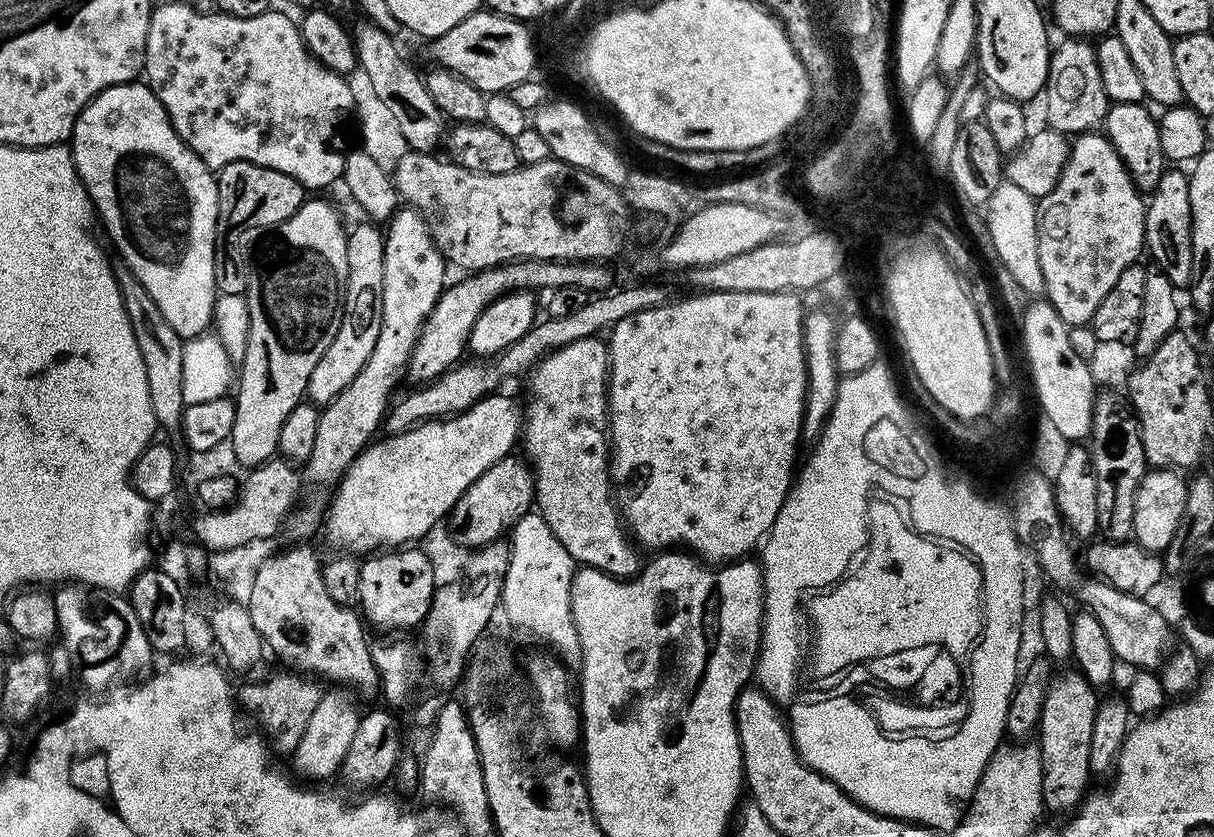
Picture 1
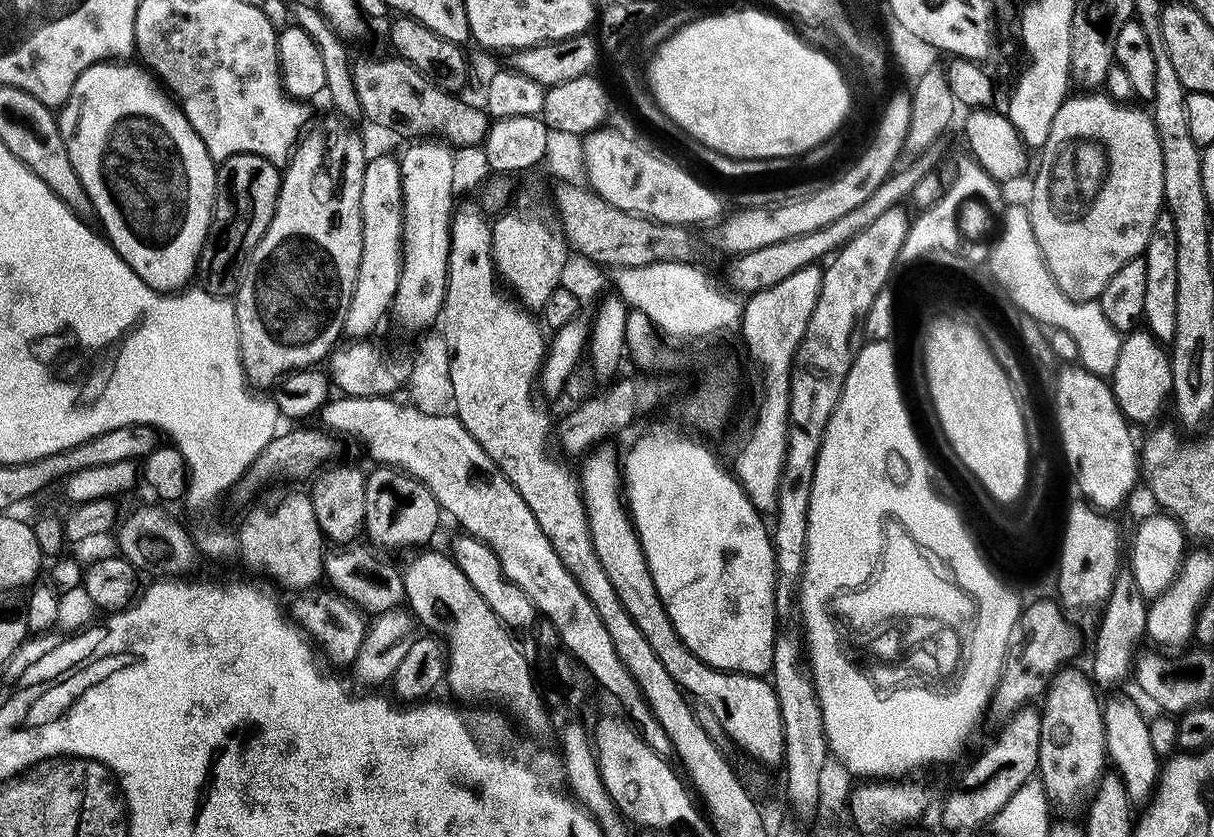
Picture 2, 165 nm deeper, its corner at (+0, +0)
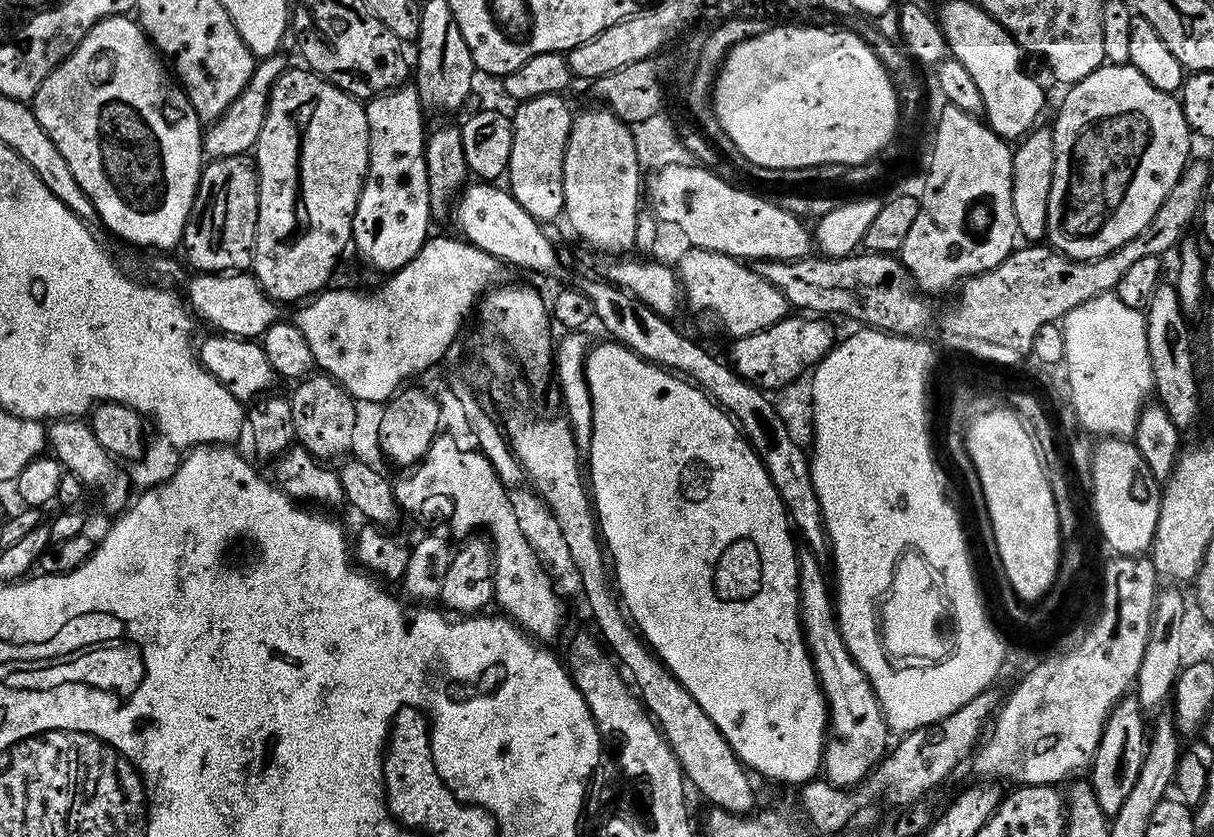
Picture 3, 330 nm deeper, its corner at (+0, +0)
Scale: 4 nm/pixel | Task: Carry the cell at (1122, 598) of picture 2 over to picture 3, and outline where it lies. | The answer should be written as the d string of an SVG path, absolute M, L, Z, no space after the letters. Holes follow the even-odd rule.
M1127 694L1120 697L1109 712L1096 752L1092 755L1090 765L1090 783L1094 794L1098 798L1098 806L1102 806L1104 815L1111 818L1118 814L1122 802L1126 802L1131 787L1138 780L1138 770L1142 770L1144 750L1146 747L1145 713L1140 707L1137 697Z

